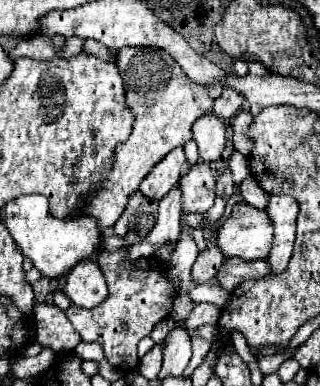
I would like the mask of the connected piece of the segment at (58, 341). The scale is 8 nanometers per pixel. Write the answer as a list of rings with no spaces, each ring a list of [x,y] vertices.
[[[46,302],[34,304],[34,318],[36,318],[36,342],[40,346],[52,348],[54,352],[74,350],[80,344],[80,336],[70,326],[66,314]]]

